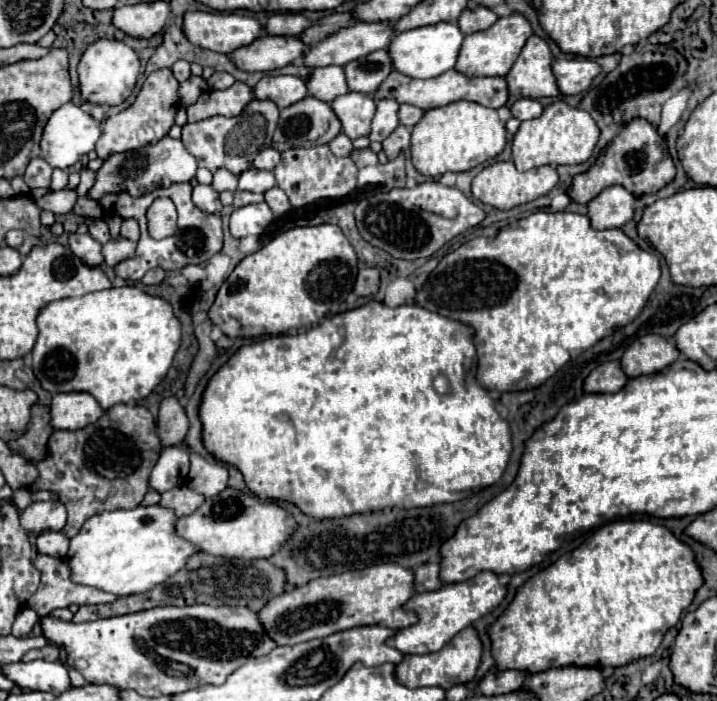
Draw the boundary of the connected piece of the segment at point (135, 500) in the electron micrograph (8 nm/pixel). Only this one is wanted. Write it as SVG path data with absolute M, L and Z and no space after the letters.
M115 405L107 409L95 423L79 429L79 431L53 431L47 443L47 459L39 463L31 461L39 471L39 483L29 487L29 491L53 491L59 501L67 507L67 523L63 527L63 535L69 539L75 537L85 523L85 519L113 509L135 509L145 493L149 491L149 475L155 467L161 453L161 443L155 433L155 419L147 407L141 405Z

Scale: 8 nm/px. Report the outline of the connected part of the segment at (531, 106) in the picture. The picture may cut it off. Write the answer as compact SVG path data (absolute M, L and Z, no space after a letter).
M517 99L511 107L509 107L509 111L511 111L511 115L515 117L515 119L519 119L519 121L525 121L525 119L535 119L535 117L539 117L541 113L543 113L543 105L539 103L539 101L535 101L535 99Z

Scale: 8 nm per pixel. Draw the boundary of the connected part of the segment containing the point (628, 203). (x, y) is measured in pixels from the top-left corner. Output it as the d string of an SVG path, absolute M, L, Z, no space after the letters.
M607 187L601 191L591 203L587 203L587 217L591 219L591 227L595 229L611 229L621 227L629 219L633 219L633 203L635 197L623 187Z

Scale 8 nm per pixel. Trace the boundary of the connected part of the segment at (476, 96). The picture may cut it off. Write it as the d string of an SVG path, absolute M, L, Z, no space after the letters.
M451 69L451 71L445 71L443 75L435 77L435 79L413 79L413 77L407 77L399 71L391 71L391 75L383 81L383 87L379 87L379 91L375 91L375 99L395 99L397 103L409 103L409 105L415 105L423 111L427 109L435 109L435 107L443 107L443 105L449 105L453 101L475 101L483 107L503 107L509 99L509 91L507 91L507 83L503 77L475 77L475 79L469 79L465 77L463 73Z

